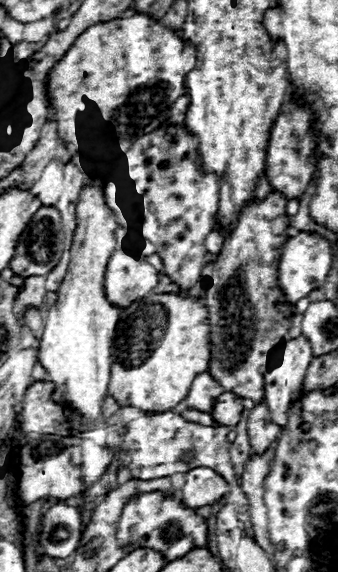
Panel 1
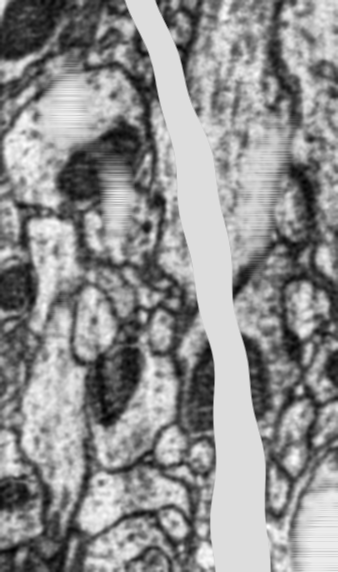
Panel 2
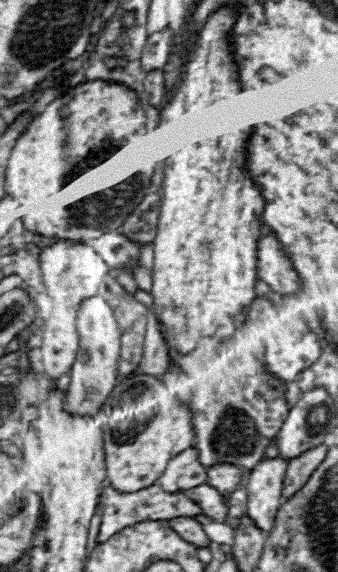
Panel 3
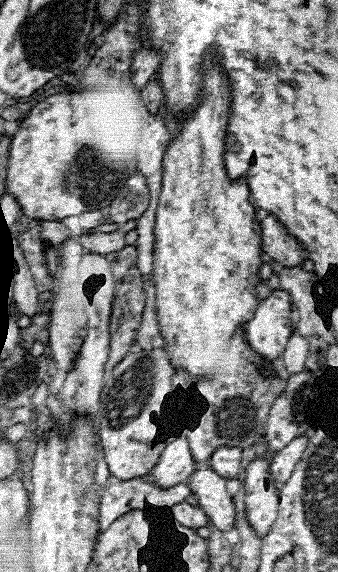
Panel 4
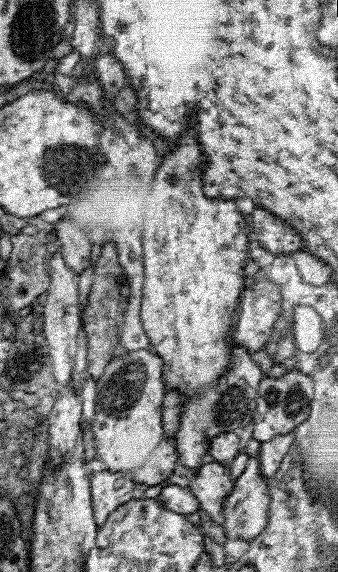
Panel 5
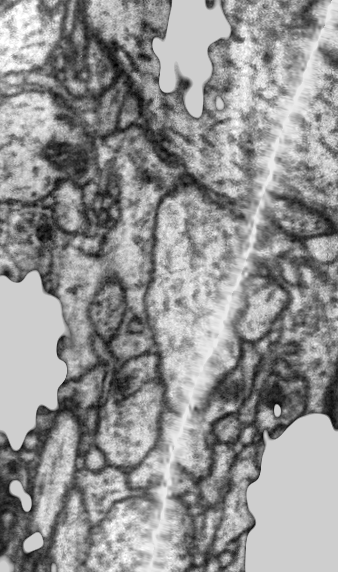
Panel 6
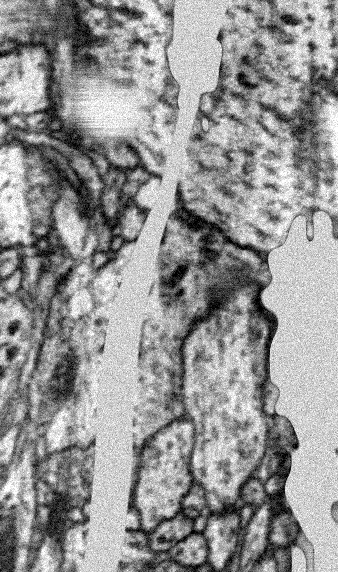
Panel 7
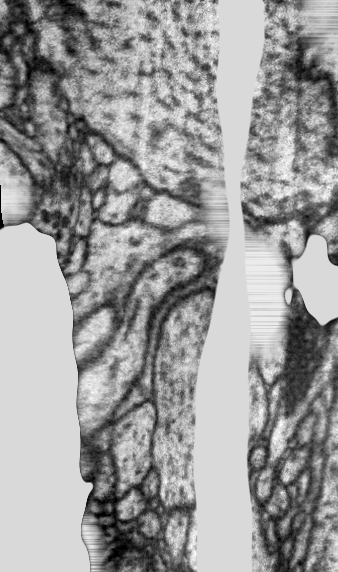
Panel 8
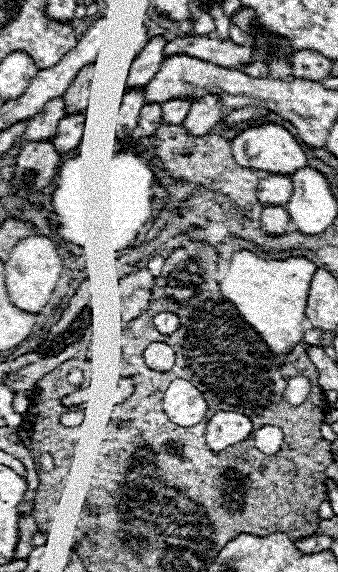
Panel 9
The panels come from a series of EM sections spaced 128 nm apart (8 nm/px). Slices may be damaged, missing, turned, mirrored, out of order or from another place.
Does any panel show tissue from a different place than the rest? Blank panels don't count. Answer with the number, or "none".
9

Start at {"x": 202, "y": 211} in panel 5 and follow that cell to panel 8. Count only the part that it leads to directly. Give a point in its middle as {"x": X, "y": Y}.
{"x": 184, "y": 405}

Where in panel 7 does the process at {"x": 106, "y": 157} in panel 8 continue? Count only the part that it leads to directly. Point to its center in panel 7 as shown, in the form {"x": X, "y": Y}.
{"x": 121, "y": 157}

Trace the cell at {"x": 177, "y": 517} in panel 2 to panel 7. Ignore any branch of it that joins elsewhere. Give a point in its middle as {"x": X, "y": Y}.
{"x": 193, "y": 552}

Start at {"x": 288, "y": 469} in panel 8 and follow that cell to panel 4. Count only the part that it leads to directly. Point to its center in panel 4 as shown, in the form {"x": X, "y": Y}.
{"x": 297, "y": 410}

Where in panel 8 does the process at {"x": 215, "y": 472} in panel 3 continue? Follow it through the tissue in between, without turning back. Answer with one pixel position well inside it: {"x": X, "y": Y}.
{"x": 258, "y": 459}

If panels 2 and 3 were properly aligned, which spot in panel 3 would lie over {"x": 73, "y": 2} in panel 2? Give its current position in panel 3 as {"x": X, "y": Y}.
{"x": 87, "y": 4}

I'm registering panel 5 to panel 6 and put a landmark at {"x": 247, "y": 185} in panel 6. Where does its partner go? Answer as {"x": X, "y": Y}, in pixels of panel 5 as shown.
{"x": 237, "y": 191}

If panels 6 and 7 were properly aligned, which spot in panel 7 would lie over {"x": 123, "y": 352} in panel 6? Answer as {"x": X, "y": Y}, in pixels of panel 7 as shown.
{"x": 156, "y": 404}

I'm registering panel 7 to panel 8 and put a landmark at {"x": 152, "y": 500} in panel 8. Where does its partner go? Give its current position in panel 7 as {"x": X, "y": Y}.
{"x": 189, "y": 531}

